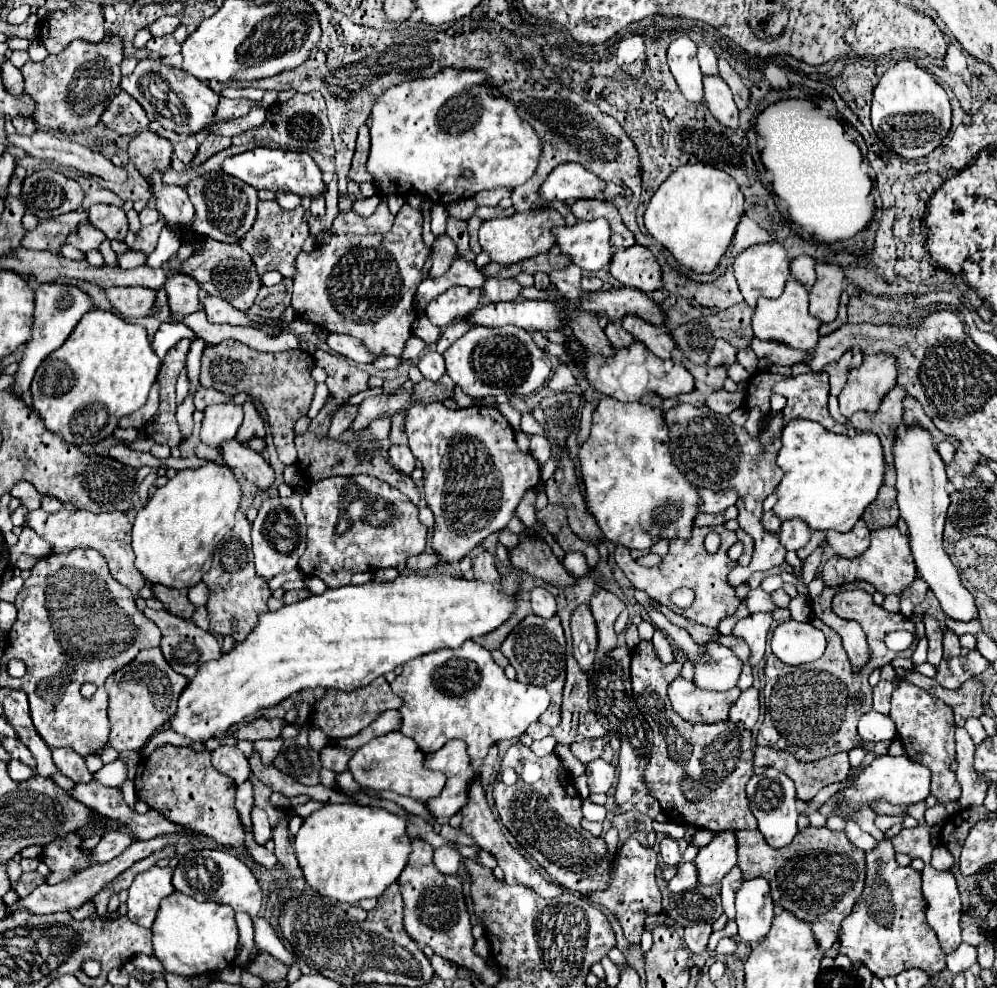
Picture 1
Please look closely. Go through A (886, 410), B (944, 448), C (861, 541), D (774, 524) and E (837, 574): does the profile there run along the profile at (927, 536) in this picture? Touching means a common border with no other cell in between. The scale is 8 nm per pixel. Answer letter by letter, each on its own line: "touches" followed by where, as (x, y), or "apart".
A: touches (893, 447)
B: touches (939, 455)
C: apart
D: apart
E: touches (911, 555)

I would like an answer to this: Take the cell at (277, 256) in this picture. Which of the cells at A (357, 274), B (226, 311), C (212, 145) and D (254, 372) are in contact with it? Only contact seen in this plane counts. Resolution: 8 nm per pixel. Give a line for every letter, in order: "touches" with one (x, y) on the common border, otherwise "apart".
A: touches (295, 265)
B: apart
C: apart
D: apart

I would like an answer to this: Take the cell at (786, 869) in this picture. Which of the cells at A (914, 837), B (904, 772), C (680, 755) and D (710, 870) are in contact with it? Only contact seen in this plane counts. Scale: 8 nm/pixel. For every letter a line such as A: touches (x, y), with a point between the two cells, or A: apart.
A: apart
B: touches (852, 842)
C: touches (745, 829)
D: touches (736, 848)

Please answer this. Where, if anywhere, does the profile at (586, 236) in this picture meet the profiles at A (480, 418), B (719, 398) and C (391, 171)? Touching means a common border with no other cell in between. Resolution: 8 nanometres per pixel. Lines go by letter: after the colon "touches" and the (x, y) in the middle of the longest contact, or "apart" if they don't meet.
A: apart
B: apart
C: apart

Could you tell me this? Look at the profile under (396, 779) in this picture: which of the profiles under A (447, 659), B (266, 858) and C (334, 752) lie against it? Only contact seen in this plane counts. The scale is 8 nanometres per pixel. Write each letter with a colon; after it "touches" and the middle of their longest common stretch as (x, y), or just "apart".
A: touches (413, 740)
B: apart
C: touches (349, 760)

